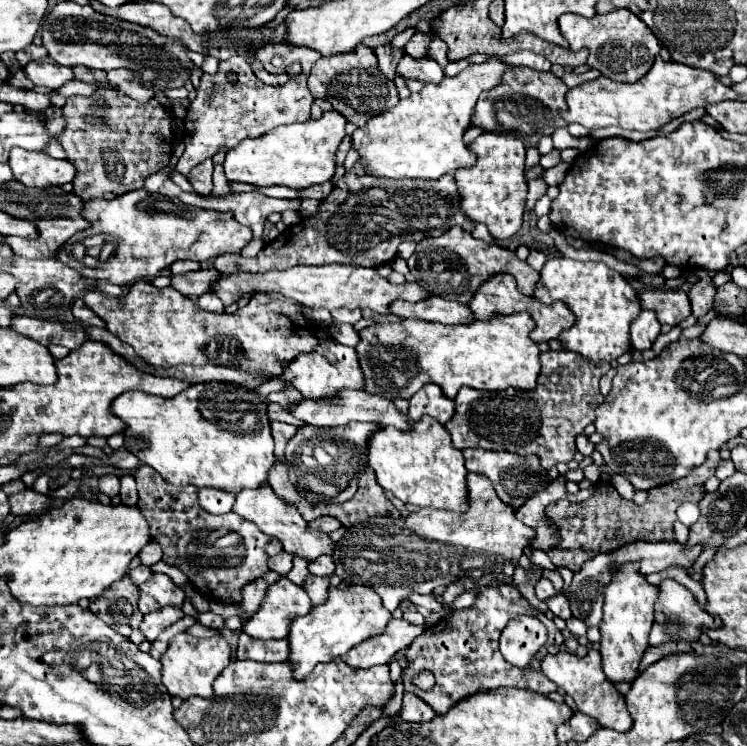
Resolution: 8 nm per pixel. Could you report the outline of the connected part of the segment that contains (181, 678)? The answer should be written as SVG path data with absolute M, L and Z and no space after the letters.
M182 633L170 641L168 651L162 655L160 661L162 661L162 681L172 697L180 697L180 699L188 699L192 695L212 697L214 679L230 663L230 645L222 637L196 641L192 635Z

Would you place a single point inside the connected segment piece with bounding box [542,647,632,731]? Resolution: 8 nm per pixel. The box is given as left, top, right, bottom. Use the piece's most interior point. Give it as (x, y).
(581, 677)

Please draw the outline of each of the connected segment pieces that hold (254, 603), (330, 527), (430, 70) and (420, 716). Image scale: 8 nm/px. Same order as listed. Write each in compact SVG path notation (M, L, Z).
M270 571L270 573L266 573L266 575L262 575L260 579L248 583L248 587L244 587L244 591L242 591L244 595L242 595L242 603L240 603L240 605L246 609L248 617L256 613L256 609L258 609L258 607L262 605L262 601L264 601L264 595L266 595L268 587L270 587L272 583L276 583L278 579L280 579L280 575L274 573L274 571Z
M320 517L320 519L310 521L308 525L314 527L314 529L320 529L320 531L324 531L324 533L330 533L330 531L336 531L336 529L340 527L340 521L334 519L334 517Z
M404 55L398 63L398 73L408 79L420 79L422 83L440 83L444 79L442 67L434 59L414 59L410 55Z
M404 693L404 701L402 701L400 715L402 715L404 721L420 723L420 721L430 721L436 713L432 711L432 707L428 707L428 703L424 703L422 699L418 699L416 695Z

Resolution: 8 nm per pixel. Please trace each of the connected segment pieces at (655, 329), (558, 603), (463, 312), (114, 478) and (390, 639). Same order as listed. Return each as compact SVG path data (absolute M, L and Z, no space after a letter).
M642 311L632 327L630 327L630 343L632 343L632 349L636 351L644 351L644 349L650 349L654 339L658 337L660 333L660 323L654 315L654 311Z
M558 593L556 597L546 599L546 605L548 605L548 609L550 609L556 617L560 617L560 619L570 619L570 617L572 617L570 603L568 603L568 599L566 599L564 593Z
M428 297L420 303L408 303L408 301L396 301L390 305L390 313L406 319L424 319L424 321L438 321L446 325L462 325L474 321L472 313L466 305L458 301L446 301L442 297Z
M112 473L100 475L98 477L98 489L104 495L108 495L108 497L116 497L118 491L120 491L120 479L118 479L118 475L112 475Z
M390 619L388 621L388 631L384 635L376 635L376 639L364 639L360 647L352 647L348 655L344 655L344 663L352 667L372 667L372 665L382 665L388 663L398 651L406 649L420 633L424 627L410 625L404 619Z

